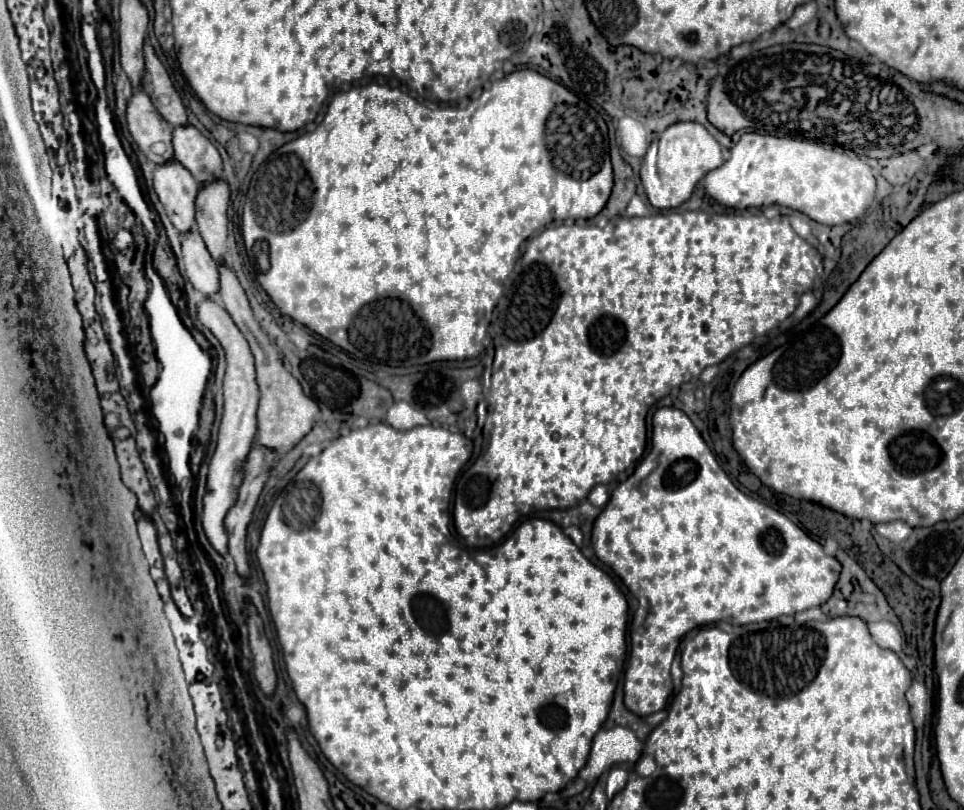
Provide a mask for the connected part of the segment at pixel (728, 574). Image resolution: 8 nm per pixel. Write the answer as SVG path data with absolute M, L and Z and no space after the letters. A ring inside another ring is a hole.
M661 407L655 411L655 415L653 415L653 447L649 451L649 455L637 465L635 473L613 491L607 507L595 519L591 543L593 543L595 555L599 557L599 561L609 565L623 579L623 583L629 587L629 591L639 599L639 609L635 611L633 621L631 621L631 655L629 655L629 663L627 663L627 671L625 671L625 705L629 711L633 711L639 717L647 717L647 715L657 713L665 707L667 697L673 691L671 663L675 659L677 641L687 631L715 623L715 621L745 625L745 623L777 619L781 615L795 615L795 613L811 609L811 607L821 607L833 595L833 589L835 589L835 585L839 581L839 573L841 573L841 563L835 557L827 555L823 551L823 547L817 541L813 541L801 527L797 527L789 517L775 511L771 505L765 505L753 497L747 497L745 493L741 493L737 489L733 485L733 481L727 477L727 473L719 467L715 455L711 453L711 449L707 447L707 443L703 441L703 437L699 435L695 425L691 423L691 419L681 409L675 409L675 407Z

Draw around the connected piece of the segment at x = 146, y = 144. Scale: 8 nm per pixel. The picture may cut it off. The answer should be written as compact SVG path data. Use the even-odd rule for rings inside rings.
M133 87L133 93L127 103L127 129L139 149L147 155L149 161L161 163L173 155L171 149L171 123L167 123L159 111L155 111L149 95L143 87ZM155 143L163 143L165 151L159 155L153 151Z

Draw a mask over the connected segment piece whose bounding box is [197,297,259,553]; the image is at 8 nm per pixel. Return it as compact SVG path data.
M203 299L197 305L197 319L203 327L207 327L223 345L227 357L227 373L223 379L225 389L225 411L219 429L219 443L217 451L209 465L209 479L207 479L207 493L203 499L203 527L211 541L211 545L219 553L227 553L227 533L223 529L223 517L229 507L235 503L237 487L243 479L243 461L251 449L255 439L255 407L259 407L259 387L255 387L255 359L251 359L251 347L247 347L247 339L235 323L231 323L231 315L221 305L219 299Z

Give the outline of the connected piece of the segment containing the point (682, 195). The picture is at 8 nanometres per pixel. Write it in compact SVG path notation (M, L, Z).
M673 123L659 135L658 145L651 143L639 175L649 203L657 209L673 209L687 201L701 177L721 163L721 147L701 123Z

